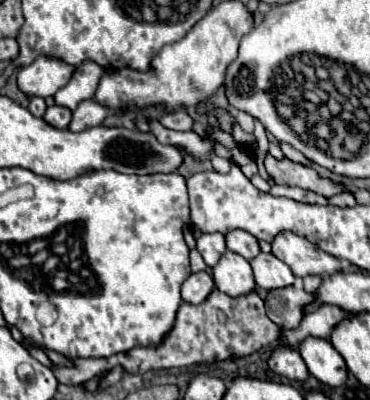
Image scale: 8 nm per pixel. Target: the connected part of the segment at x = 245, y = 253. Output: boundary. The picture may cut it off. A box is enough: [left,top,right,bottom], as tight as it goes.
[224,229,260,261]

